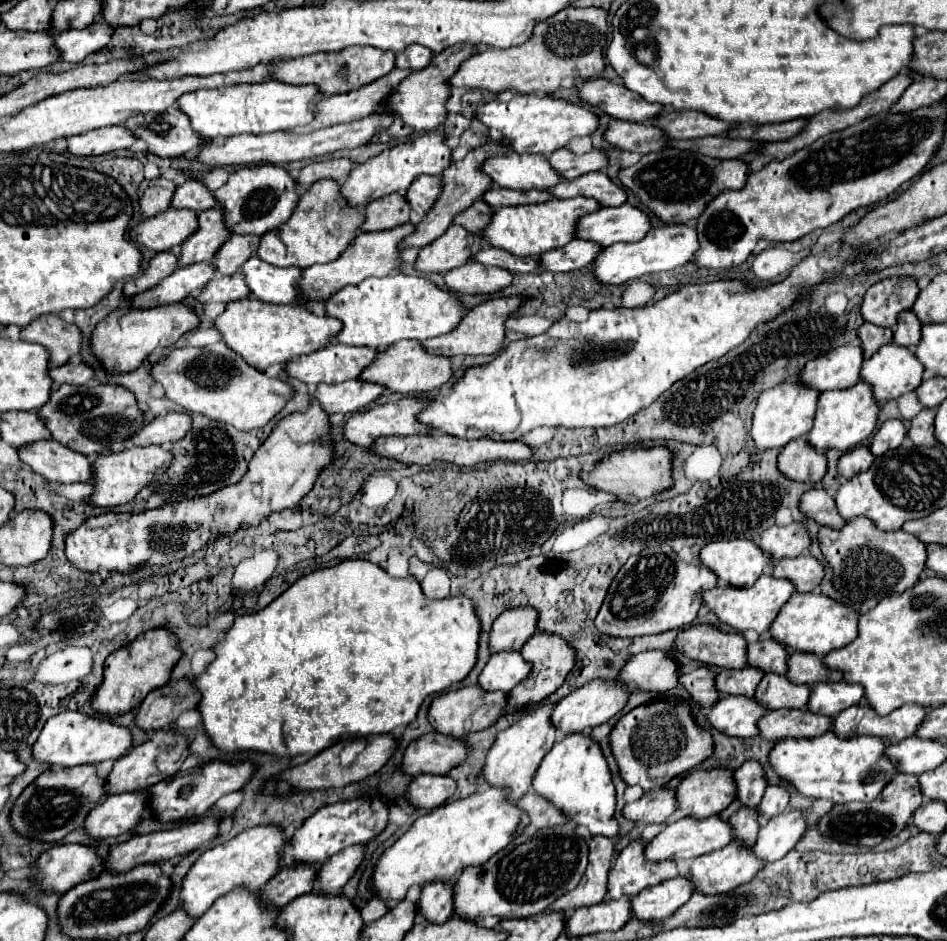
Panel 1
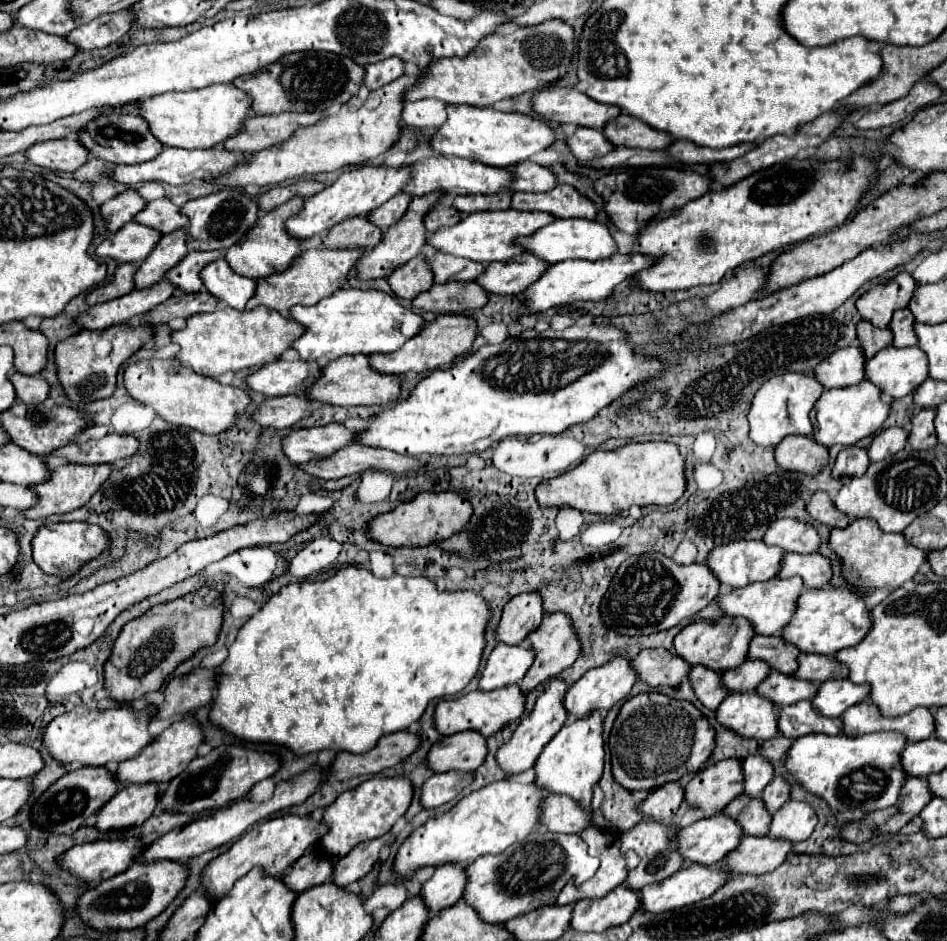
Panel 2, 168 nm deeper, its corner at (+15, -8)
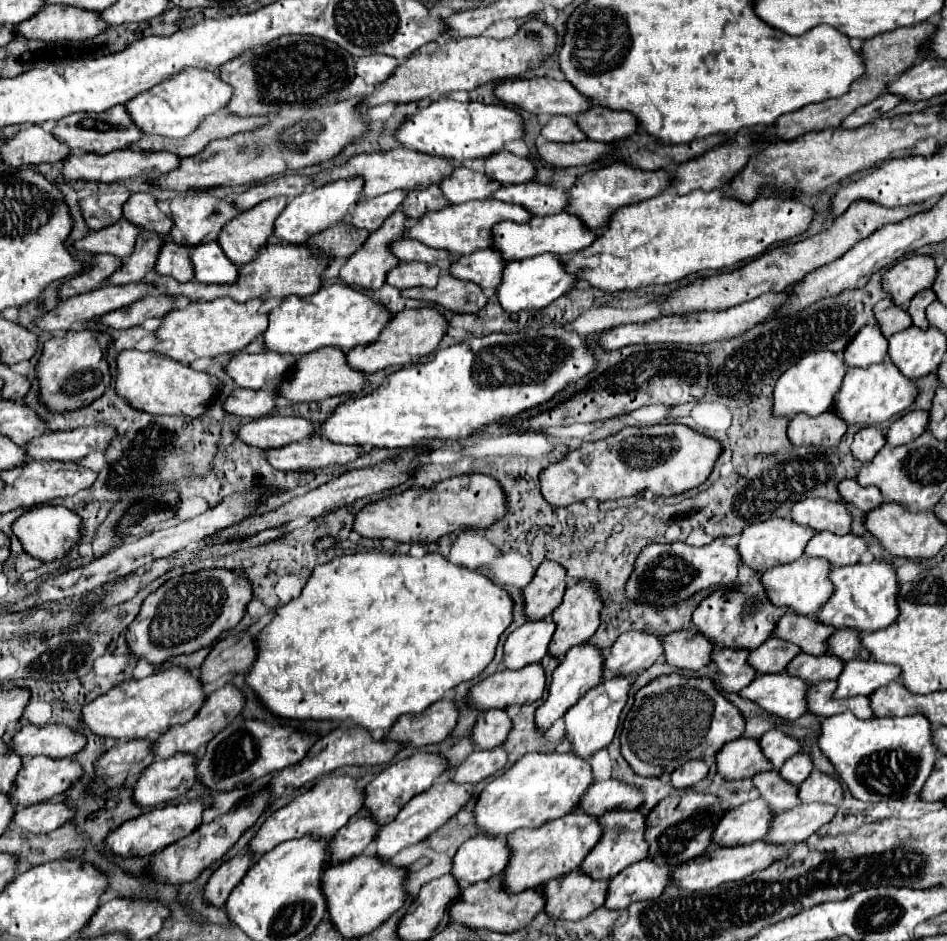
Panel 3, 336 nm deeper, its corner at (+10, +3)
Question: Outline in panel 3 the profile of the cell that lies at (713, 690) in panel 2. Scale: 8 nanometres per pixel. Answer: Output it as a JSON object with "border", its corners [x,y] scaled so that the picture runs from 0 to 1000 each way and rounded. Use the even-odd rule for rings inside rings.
{"border":[[[754,690],[752,702],[762,715],[762,732],[779,736],[798,722],[798,713],[790,707],[790,690]]]}

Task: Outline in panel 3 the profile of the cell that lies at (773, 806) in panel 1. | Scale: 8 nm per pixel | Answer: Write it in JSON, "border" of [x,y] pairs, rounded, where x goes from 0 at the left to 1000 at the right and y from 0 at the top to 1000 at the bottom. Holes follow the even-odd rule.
{"border":[[[845,798],[845,800],[836,802],[834,807],[830,807],[830,811],[824,817],[824,824],[834,832],[845,834],[857,821],[857,817],[860,817],[857,804],[851,798]]]}

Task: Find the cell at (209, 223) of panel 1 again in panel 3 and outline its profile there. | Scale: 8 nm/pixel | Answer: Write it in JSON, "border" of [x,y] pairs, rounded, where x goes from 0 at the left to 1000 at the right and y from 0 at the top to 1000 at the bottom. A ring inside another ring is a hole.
{"border":[[[148,245],[141,267],[137,273],[129,277],[129,284],[120,288],[112,301],[120,303],[120,299],[131,299],[131,301],[148,301],[156,288],[163,286],[163,271],[167,271],[167,262],[171,262],[173,252],[163,250],[161,245]]]}

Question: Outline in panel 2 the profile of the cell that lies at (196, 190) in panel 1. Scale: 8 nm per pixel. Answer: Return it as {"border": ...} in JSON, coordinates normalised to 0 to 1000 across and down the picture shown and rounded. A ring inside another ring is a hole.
{"border":[[[168,210],[162,213],[153,219],[153,223],[149,223],[149,227],[145,227],[143,236],[159,240],[172,249],[183,247],[187,242],[195,242],[200,238],[200,232],[195,227],[191,227],[191,221],[187,221],[178,210]]]}

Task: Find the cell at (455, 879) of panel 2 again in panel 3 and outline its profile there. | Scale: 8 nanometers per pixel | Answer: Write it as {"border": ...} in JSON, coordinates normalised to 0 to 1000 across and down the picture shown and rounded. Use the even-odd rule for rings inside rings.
{"border":[[[503,887],[486,898],[479,911],[477,930],[490,945],[496,938],[505,938],[530,928],[530,923],[539,915],[539,909],[541,906],[534,889]]]}

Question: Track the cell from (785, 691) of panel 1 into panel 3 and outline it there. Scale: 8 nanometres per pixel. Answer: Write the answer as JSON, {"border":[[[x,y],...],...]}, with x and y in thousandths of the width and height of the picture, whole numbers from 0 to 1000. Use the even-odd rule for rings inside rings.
{"border":[[[845,694],[834,709],[830,711],[832,717],[843,717],[849,724],[853,724],[855,728],[862,728],[866,724],[872,722],[885,722],[885,717],[889,715],[891,702],[885,700],[883,696],[853,696],[853,694]]]}

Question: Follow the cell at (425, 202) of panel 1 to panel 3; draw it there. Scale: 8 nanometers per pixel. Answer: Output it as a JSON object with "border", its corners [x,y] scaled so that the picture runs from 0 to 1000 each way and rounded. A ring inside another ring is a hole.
{"border":[[[414,203],[412,207],[403,207],[399,211],[386,211],[370,224],[370,239],[378,243],[395,245],[399,243],[408,231],[412,231],[429,209],[427,203]]]}

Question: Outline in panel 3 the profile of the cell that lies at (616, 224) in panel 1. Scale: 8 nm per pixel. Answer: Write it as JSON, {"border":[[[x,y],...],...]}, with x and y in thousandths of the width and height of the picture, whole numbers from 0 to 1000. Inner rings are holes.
{"border":[[[587,226],[587,228],[577,228],[577,231],[564,231],[555,237],[543,237],[543,235],[532,235],[524,237],[520,243],[520,265],[530,271],[532,277],[549,277],[558,273],[566,273],[572,269],[583,269],[583,271],[602,271],[606,267],[623,262],[625,254],[629,254],[629,248],[619,245],[610,233],[604,228]]]}

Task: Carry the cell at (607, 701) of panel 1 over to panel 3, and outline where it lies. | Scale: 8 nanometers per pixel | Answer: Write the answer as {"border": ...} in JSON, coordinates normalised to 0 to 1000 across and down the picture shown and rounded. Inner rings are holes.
{"border":[[[663,671],[653,677],[653,681],[646,685],[644,696],[638,702],[638,713],[646,713],[648,717],[672,717],[678,711],[684,711],[688,705],[693,705],[695,698],[701,696],[699,677],[682,671]]]}

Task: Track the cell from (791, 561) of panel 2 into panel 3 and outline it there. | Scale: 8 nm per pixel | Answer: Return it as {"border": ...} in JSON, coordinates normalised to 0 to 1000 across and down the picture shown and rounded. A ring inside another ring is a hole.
{"border":[[[866,564],[853,577],[851,588],[857,592],[876,594],[881,603],[902,600],[908,592],[917,586],[917,575],[902,566],[895,569],[881,569],[879,564]]]}

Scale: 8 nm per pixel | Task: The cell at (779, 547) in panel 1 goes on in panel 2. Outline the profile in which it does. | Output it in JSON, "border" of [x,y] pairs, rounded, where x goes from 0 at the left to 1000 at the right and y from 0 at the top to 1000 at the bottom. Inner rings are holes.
{"border":[[[825,550],[810,561],[806,576],[810,580],[820,580],[827,587],[854,589],[865,582],[865,567],[854,555]]]}

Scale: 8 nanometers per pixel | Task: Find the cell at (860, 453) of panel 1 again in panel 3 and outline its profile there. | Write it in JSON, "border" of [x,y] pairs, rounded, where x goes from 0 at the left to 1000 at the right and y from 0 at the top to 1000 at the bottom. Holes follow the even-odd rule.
{"border":[[[912,454],[902,462],[900,484],[914,492],[925,486],[925,481],[936,473],[936,462],[927,454]]]}

